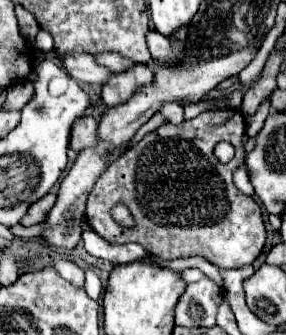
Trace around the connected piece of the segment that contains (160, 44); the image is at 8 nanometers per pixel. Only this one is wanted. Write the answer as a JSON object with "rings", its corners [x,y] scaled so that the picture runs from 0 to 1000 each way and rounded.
{"rings":[[[521,93],[514,104],[514,134],[521,134],[521,152],[535,164],[535,176],[563,182],[563,188],[591,188],[598,182],[598,164],[605,164],[605,146],[598,146],[598,128],[584,110],[556,104],[549,93]]]}

